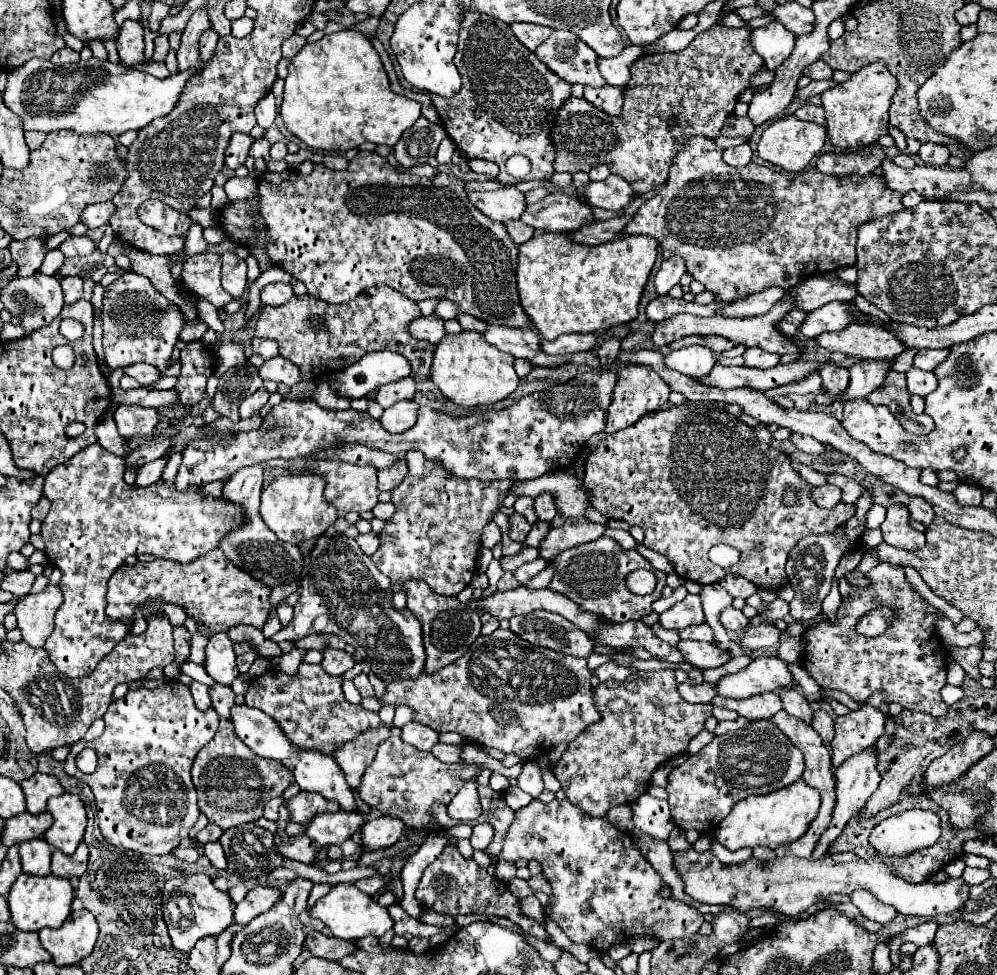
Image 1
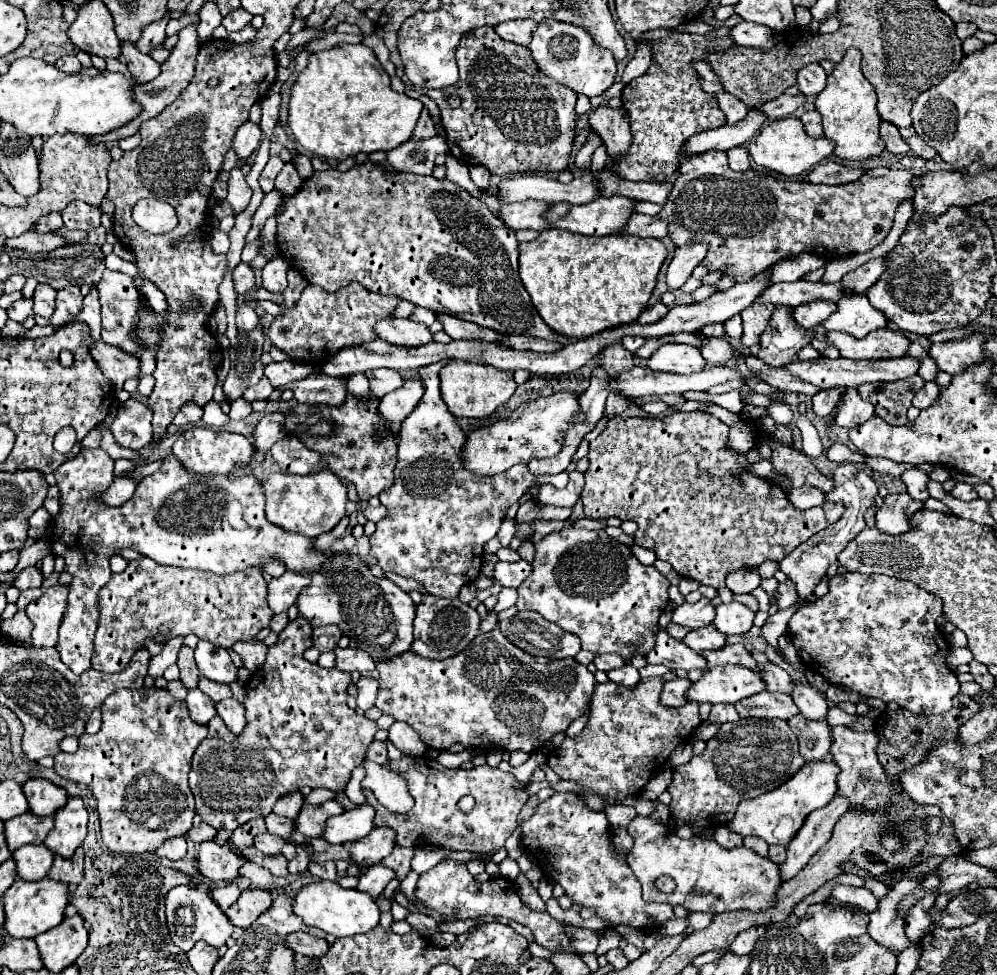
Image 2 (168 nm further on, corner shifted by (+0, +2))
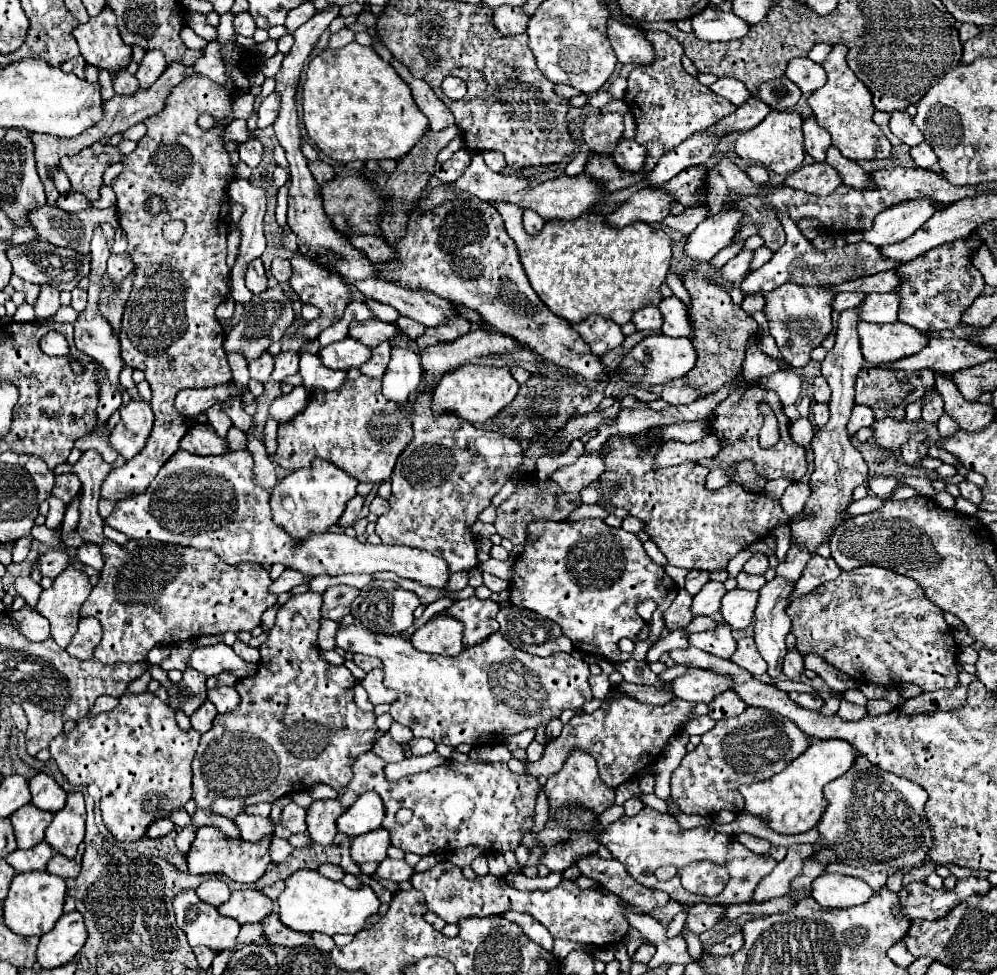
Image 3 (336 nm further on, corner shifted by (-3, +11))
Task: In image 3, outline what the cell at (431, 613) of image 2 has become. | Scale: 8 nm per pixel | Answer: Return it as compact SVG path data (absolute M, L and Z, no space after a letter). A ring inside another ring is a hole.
M437 615L429 619L417 633L413 633L411 643L417 651L455 657L463 651L461 631L463 625L459 625L459 621L447 615Z

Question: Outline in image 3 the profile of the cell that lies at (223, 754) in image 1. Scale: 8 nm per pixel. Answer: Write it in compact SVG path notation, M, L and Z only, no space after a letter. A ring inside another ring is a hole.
M307 591L303 595L293 595L285 605L279 607L275 617L275 627L271 629L267 641L259 647L261 663L255 679L241 679L235 689L241 697L239 707L231 715L219 715L215 725L201 735L193 759L193 799L199 809L211 809L223 817L237 817L245 807L269 801L295 791L311 789L315 783L331 785L333 789L345 787L351 779L351 765L355 757L371 751L375 739L375 715L361 711L353 701L355 677L341 665L335 667L319 657L317 653L317 631L321 621L321 595Z

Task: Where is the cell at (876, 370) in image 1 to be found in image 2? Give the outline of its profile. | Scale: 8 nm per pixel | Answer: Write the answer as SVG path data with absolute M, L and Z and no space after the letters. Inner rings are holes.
M846 388L844 396L840 400L840 406L836 410L836 422L844 428L858 426L860 422L866 422L874 414L874 406L866 400L862 400L858 388Z

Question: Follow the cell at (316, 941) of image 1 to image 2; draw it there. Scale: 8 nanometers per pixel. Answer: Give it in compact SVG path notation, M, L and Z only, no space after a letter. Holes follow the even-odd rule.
M308 932L290 934L288 946L292 946L294 952L300 952L302 956L312 956L312 958L322 958L330 950L330 944L324 938L314 938Z

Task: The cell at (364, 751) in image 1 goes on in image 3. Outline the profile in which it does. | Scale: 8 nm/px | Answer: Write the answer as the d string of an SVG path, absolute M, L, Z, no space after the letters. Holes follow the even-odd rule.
M385 733L383 737L379 737L379 739L375 741L375 745L373 745L373 753L375 753L375 755L379 755L379 757L381 757L383 761L387 761L387 763L405 759L403 747L401 747L399 743L395 743L395 741L391 739L391 735L389 735L389 733Z

